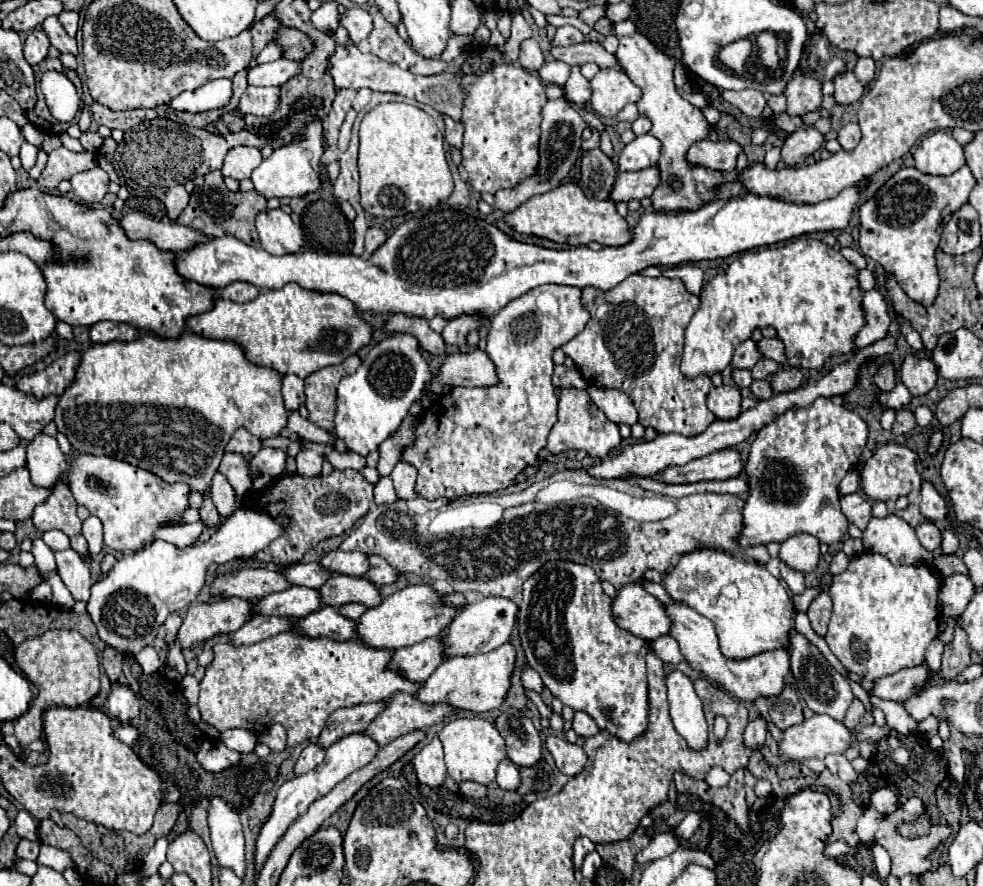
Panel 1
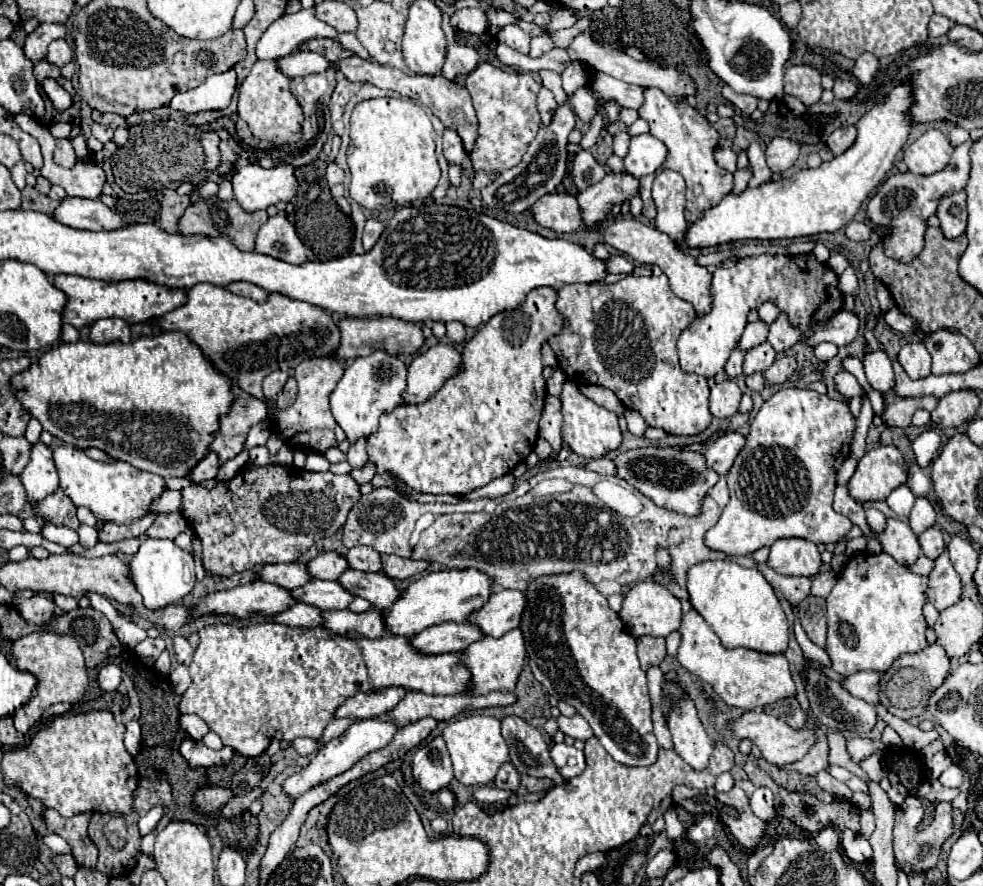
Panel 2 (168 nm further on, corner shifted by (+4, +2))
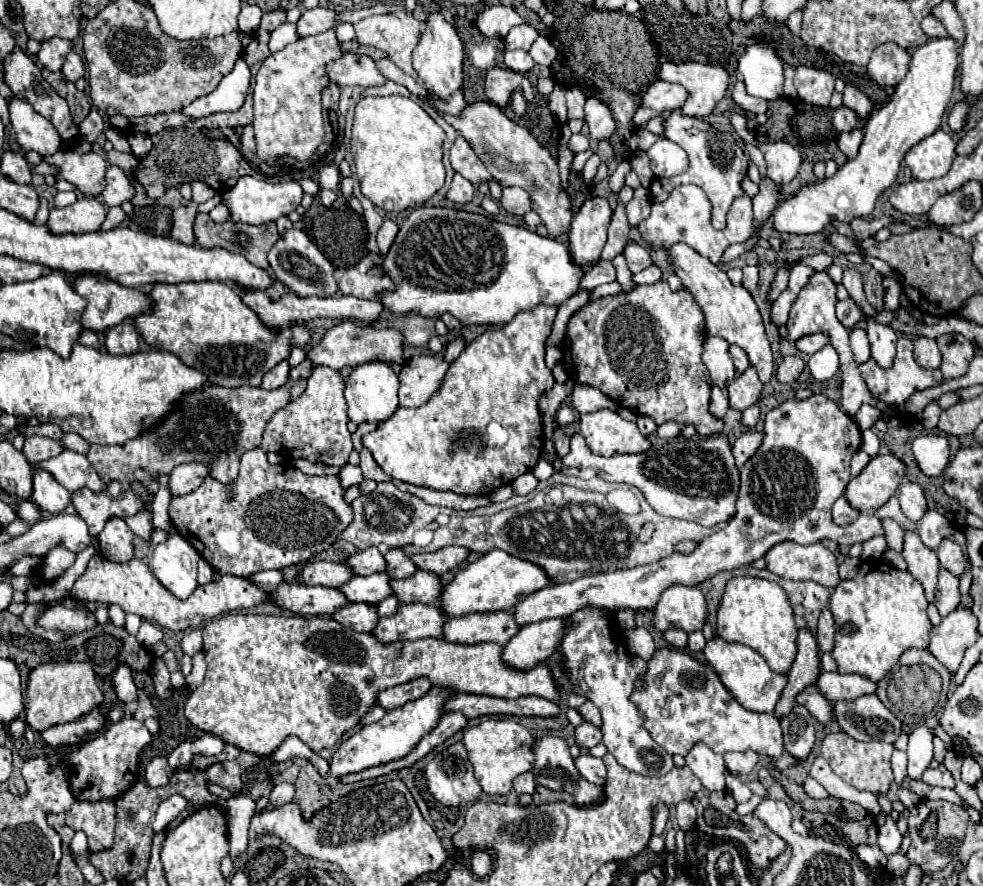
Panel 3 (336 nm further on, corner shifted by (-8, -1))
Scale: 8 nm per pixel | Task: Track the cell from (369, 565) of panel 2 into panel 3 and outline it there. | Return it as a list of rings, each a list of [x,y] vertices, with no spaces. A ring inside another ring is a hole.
[[[388,549],[384,553],[384,559],[386,559],[386,575],[392,579],[410,577],[416,571],[414,563],[406,557],[402,549]]]

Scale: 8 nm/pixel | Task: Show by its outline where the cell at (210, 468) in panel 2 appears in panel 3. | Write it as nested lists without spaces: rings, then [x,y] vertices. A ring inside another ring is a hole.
[[[184,463],[180,467],[174,467],[170,473],[170,489],[172,495],[184,495],[200,487],[204,479],[208,477],[208,467],[204,463]]]

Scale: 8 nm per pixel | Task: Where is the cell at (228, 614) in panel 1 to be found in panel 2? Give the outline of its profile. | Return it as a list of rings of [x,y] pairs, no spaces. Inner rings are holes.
[[[256,580],[250,584],[236,586],[232,590],[222,590],[214,592],[206,598],[202,598],[194,610],[192,616],[202,616],[202,614],[232,614],[238,618],[250,618],[252,614],[262,614],[262,616],[274,616],[290,606],[296,604],[296,598],[292,596],[290,590]]]

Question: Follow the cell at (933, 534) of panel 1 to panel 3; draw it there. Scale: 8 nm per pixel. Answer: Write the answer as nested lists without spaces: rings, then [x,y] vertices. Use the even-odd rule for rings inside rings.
[[[948,537],[942,539],[942,543],[936,549],[936,553],[938,553],[940,565],[944,569],[948,569],[950,573],[954,573],[958,577],[964,573],[964,555],[962,555],[960,545],[954,539],[948,539]]]

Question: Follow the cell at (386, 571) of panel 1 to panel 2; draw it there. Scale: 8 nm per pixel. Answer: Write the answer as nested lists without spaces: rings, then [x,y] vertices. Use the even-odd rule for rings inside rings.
[[[384,554],[382,564],[384,564],[384,574],[390,578],[396,578],[396,580],[404,580],[414,574],[420,574],[430,566],[430,562],[426,562],[426,560],[408,560],[408,558],[394,556],[394,554],[390,554],[390,556]]]

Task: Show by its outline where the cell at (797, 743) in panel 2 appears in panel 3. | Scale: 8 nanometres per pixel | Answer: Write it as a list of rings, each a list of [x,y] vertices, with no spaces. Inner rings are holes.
[[[658,649],[648,661],[646,683],[648,687],[644,691],[638,689],[632,701],[646,715],[644,727],[670,755],[686,755],[698,741],[704,741],[712,751],[722,755],[728,751],[752,749],[760,755],[778,759],[786,753],[784,733],[774,715],[744,709],[720,683],[712,667],[692,659],[680,649]]]

